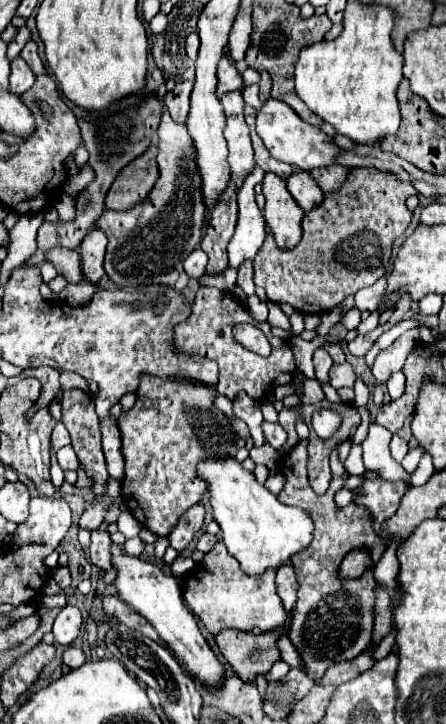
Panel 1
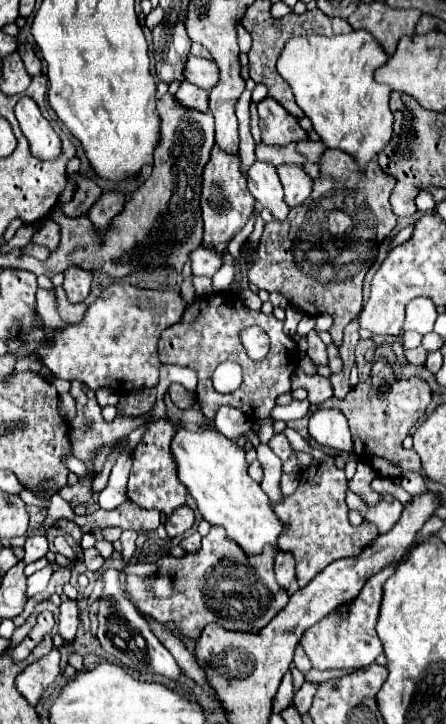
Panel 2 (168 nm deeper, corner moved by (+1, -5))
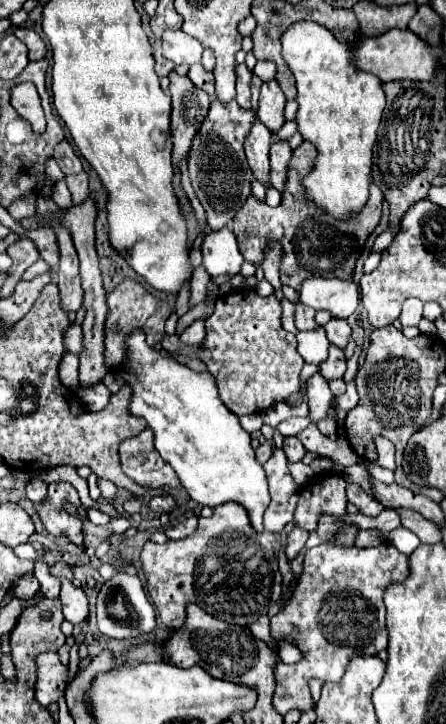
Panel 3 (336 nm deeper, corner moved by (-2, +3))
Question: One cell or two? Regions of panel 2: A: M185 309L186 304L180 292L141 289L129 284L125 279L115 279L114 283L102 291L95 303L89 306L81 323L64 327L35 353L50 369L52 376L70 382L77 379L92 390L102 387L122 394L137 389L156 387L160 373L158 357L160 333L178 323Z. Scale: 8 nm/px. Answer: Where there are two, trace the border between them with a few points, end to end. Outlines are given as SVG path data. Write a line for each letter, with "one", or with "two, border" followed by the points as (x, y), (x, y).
A: one

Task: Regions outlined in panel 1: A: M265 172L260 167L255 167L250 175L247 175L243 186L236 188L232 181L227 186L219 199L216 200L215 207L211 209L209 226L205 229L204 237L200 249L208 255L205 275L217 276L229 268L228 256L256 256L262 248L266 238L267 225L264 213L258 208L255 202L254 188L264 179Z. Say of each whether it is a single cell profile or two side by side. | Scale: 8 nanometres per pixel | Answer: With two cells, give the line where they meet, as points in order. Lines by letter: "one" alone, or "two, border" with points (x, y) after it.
A: two, border (236, 188), (237, 216), (234, 231), (227, 243), (226, 252), (228, 255)

